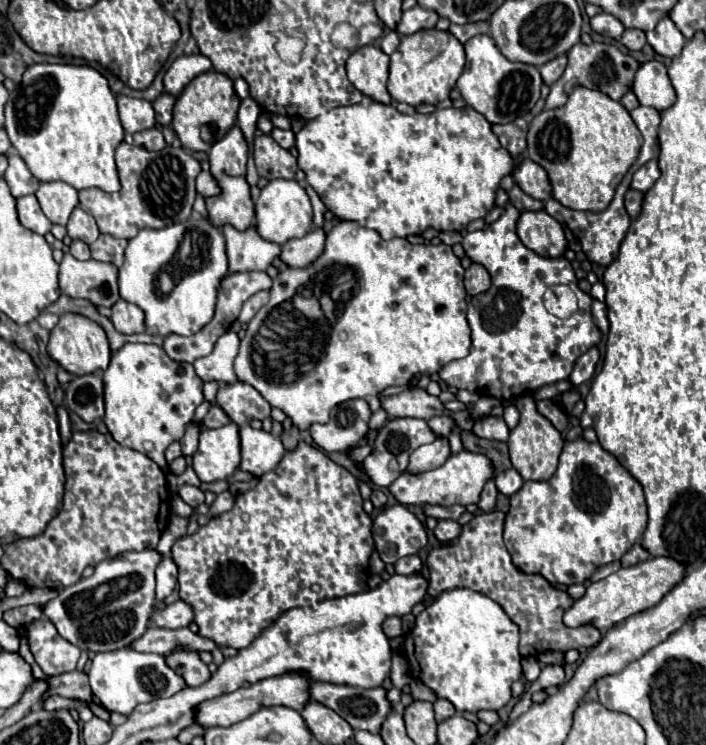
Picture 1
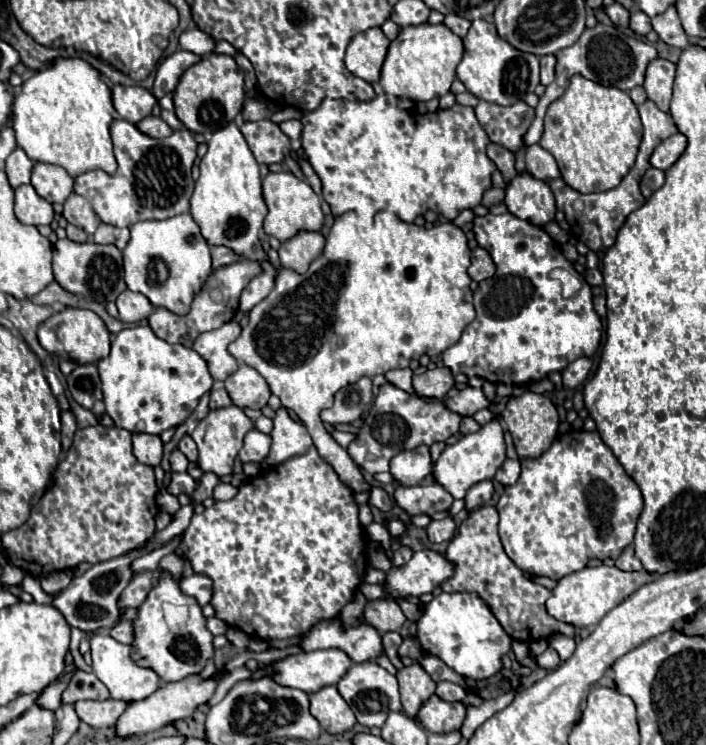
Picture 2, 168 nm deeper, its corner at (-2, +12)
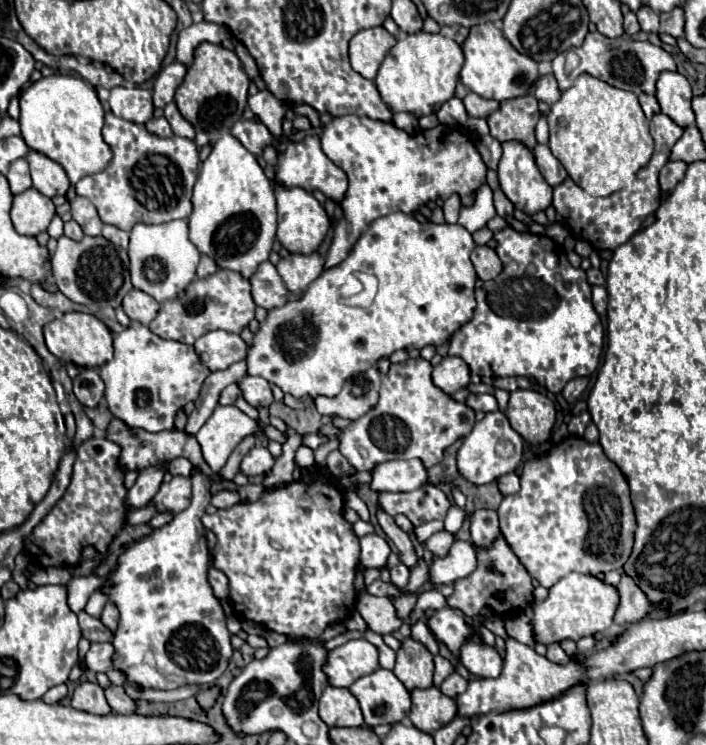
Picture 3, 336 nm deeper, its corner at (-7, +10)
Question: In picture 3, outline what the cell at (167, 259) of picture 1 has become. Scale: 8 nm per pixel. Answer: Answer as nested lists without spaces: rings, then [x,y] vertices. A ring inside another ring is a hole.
[[[174,220],[168,224],[136,224],[130,232],[130,276],[134,288],[150,294],[154,300],[164,302],[168,298],[176,298],[182,294],[186,286],[196,276],[196,266],[200,260],[198,248],[188,238],[188,222]]]

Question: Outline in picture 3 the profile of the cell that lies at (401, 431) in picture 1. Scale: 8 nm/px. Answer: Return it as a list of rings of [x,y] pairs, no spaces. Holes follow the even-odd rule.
[[[408,358],[404,364],[390,364],[390,370],[382,378],[380,400],[378,404],[366,412],[362,418],[352,420],[338,434],[338,450],[348,460],[348,464],[356,470],[370,472],[372,466],[388,460],[410,460],[418,458],[426,468],[438,464],[444,458],[444,452],[458,440],[472,432],[474,426],[474,410],[464,402],[456,402],[450,394],[442,392],[432,382],[432,364],[424,358]]]

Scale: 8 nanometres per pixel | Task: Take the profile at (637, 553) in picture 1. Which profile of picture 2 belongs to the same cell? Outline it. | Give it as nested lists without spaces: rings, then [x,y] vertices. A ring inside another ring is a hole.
[[[633,546],[623,548],[621,556],[615,560],[615,566],[617,566],[617,568],[623,568],[623,570],[641,570],[641,568],[643,568],[643,566],[641,566],[641,560],[635,556]]]

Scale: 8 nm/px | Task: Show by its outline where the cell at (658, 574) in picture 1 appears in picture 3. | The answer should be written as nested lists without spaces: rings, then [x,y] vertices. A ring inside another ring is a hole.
[[[568,574],[560,582],[556,582],[548,590],[548,598],[532,608],[532,632],[536,644],[552,644],[562,640],[574,640],[578,642],[584,636],[592,636],[598,632],[608,630],[612,622],[612,614],[616,612],[618,594],[616,588],[610,584],[604,584],[602,580],[586,574]]]

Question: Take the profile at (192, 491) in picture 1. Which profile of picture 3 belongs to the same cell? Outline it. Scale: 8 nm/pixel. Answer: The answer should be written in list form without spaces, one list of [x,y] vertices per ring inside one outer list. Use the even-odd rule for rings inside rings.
[[[174,476],[168,484],[160,486],[160,490],[156,492],[156,496],[152,498],[152,504],[154,504],[154,508],[156,508],[158,514],[162,514],[162,512],[178,514],[180,510],[188,508],[190,496],[192,496],[190,478]]]

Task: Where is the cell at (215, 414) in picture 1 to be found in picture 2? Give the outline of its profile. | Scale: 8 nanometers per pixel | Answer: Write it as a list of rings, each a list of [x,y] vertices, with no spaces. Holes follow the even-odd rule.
[[[213,388],[211,390],[211,400],[209,400],[209,408],[217,410],[217,408],[225,408],[231,406],[231,398],[227,394],[225,388]]]

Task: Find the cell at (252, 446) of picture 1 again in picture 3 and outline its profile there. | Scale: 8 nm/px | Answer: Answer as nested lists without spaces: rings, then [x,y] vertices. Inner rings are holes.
[[[256,444],[256,446],[242,458],[242,462],[240,462],[240,472],[242,472],[244,476],[262,476],[262,474],[268,474],[268,472],[272,470],[272,466],[274,466],[272,454],[270,454],[264,446]]]

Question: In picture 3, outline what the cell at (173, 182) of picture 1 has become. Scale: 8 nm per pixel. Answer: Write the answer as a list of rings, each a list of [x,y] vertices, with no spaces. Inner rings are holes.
[[[106,112],[104,142],[112,148],[112,160],[104,172],[84,176],[76,184],[76,194],[88,198],[104,224],[120,230],[132,230],[134,224],[162,224],[178,218],[188,218],[192,212],[192,186],[198,178],[198,150],[188,138],[156,138],[148,134],[144,124],[128,122]]]

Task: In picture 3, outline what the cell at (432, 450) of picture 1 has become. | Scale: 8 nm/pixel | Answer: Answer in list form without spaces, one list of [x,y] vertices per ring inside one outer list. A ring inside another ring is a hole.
[[[392,460],[372,468],[370,490],[374,492],[408,492],[426,484],[426,470],[416,460]]]

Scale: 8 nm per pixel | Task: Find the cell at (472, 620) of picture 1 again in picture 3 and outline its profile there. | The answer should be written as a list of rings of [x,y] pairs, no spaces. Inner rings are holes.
[[[442,608],[430,618],[430,628],[436,636],[436,640],[444,642],[454,654],[458,654],[460,646],[466,642],[466,636],[474,632],[474,628],[468,626],[472,618],[464,616],[456,608]]]

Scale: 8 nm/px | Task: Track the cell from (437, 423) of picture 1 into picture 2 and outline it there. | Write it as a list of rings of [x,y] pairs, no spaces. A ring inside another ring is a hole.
[[[463,388],[455,398],[445,398],[443,404],[459,416],[473,416],[477,410],[487,408],[489,400],[481,388]]]

